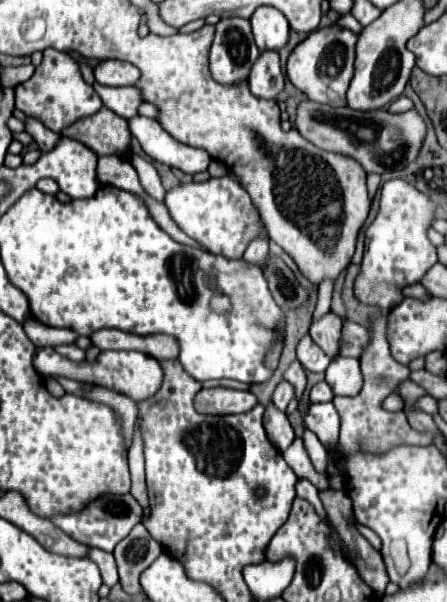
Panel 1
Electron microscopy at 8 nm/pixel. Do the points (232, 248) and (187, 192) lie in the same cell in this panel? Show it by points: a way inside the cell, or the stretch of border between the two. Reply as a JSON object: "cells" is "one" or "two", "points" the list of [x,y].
{"cells":"one","points":[[214,227],[199,227],[191,201]]}

